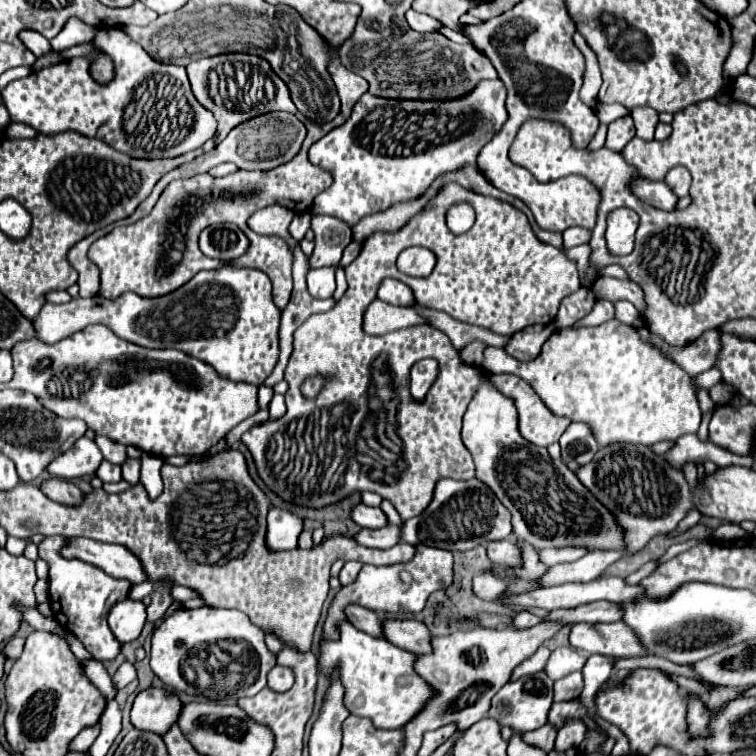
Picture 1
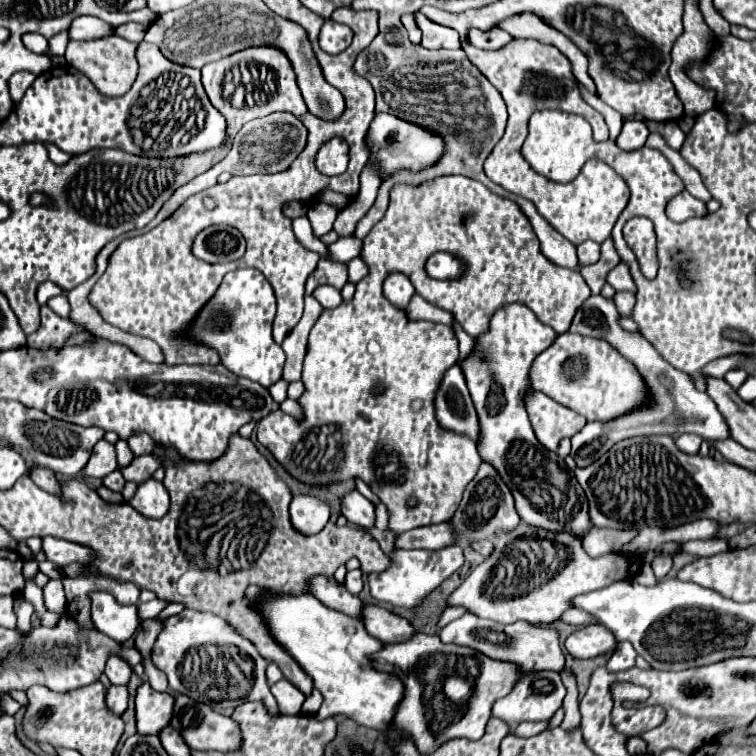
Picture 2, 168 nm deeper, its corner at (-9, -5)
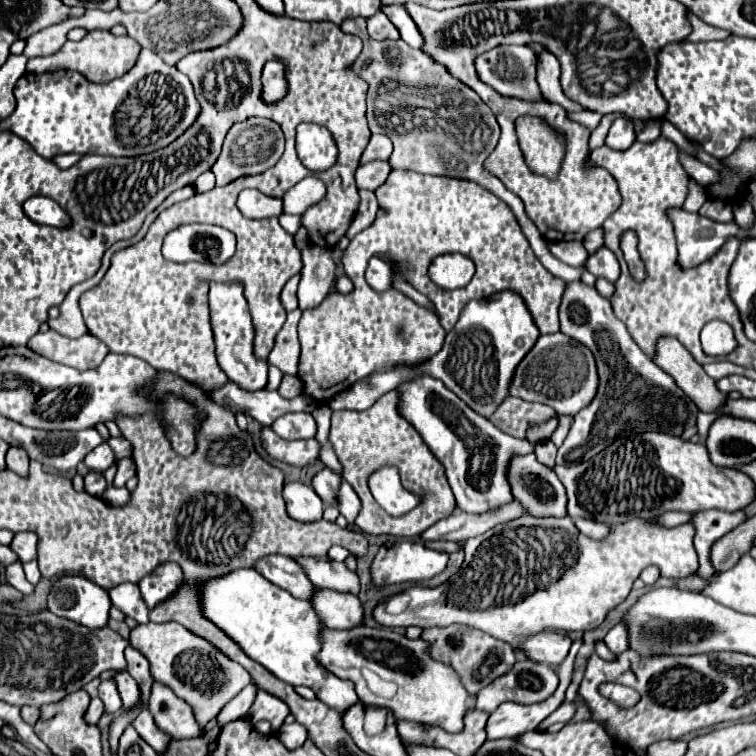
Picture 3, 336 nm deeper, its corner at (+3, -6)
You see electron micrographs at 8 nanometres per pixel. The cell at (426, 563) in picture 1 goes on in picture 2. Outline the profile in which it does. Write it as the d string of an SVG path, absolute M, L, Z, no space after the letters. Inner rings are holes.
M446 547L442 551L394 549L390 559L392 559L392 563L390 563L388 571L368 575L368 585L370 585L370 593L374 599L396 605L396 607L418 605L430 591L434 591L442 581L446 581L464 563L462 547Z

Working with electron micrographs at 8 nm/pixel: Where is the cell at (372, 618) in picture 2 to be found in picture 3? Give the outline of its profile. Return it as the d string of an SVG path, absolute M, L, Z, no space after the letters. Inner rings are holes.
M332 590L316 592L316 600L312 600L316 614L328 628L348 630L364 626L364 608L358 596L340 594Z

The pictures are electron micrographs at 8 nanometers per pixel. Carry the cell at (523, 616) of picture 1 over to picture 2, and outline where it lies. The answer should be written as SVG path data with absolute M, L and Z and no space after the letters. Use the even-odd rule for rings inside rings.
M572 608L566 611L562 616L561 621L575 626L579 625L588 626L591 624L599 623L599 621L594 615L577 608Z

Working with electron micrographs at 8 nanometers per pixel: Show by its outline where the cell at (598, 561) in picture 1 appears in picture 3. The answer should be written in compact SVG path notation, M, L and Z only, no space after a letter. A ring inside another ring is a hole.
M704 510L696 512L690 518L690 524L694 526L694 548L700 558L700 568L698 574L704 578L710 578L714 574L712 562L710 562L710 550L712 544L722 538L726 532L736 528L740 522L746 520L746 514L740 512L720 512L720 510Z

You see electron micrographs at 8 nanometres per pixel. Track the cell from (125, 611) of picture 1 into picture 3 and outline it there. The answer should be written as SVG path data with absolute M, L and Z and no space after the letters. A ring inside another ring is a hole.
M62 576L52 584L48 594L48 610L56 616L74 620L90 630L108 626L110 618L108 590L82 576Z

